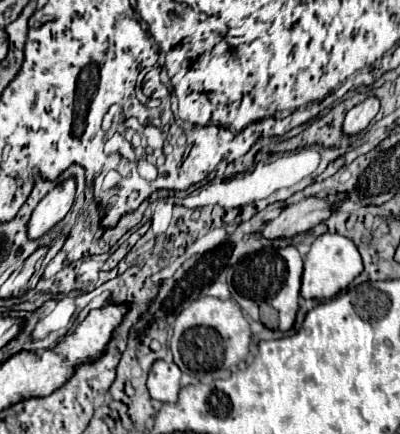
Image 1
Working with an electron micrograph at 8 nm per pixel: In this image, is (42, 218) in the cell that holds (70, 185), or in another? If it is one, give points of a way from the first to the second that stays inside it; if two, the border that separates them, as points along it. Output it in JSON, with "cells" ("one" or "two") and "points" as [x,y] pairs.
{"cells":"one","points":[[43,217]]}

